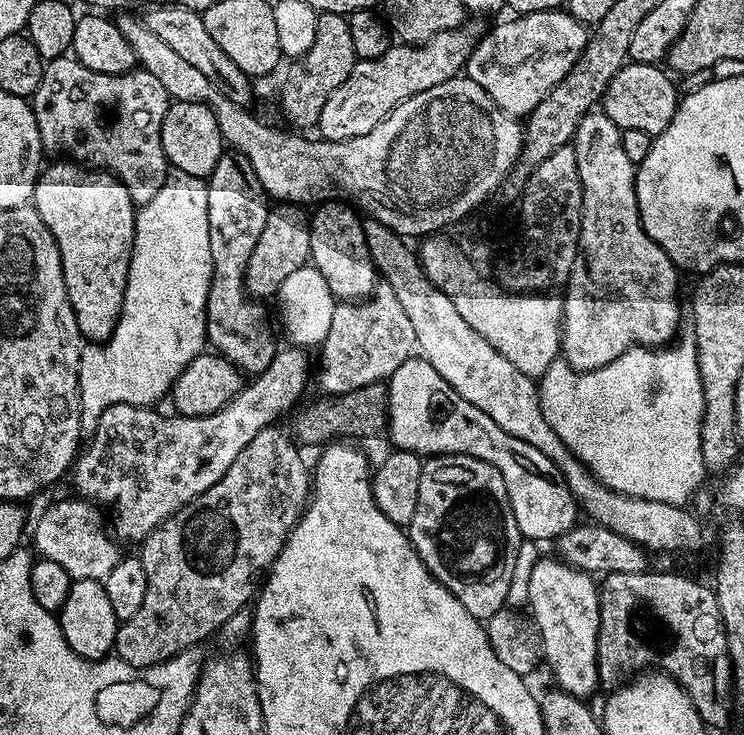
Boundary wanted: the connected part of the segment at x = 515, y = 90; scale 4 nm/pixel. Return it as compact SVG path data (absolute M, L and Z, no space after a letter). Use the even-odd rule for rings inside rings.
M566 10L525 12L512 19L516 20L508 20L477 39L475 48L468 55L466 74L471 80L478 82L478 86L482 86L486 94L490 94L493 102L507 116L526 118L534 110L534 106L538 106L538 102L542 102L546 94L550 94L550 90L554 90L554 86L562 82L562 78L566 78L566 74L582 54L590 32Z

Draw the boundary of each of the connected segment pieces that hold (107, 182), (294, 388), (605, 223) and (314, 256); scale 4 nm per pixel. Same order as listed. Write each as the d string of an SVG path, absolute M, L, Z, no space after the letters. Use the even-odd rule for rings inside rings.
M72 162L60 163L64 164L54 165L49 172L47 169L42 178L36 181L31 203L42 222L46 222L50 234L54 234L54 242L58 242L58 254L62 258L62 278L66 282L66 290L81 337L88 342L107 342L114 334L122 314L124 291L136 237L138 208L133 204L121 180L96 170L81 170Z
M295 346L281 347L270 362L270 366L266 366L266 370L255 373L241 388L240 393L229 404L222 406L222 410L214 414L163 416L160 412L152 412L156 410L148 406L143 408L133 404L110 406L98 418L96 428L87 437L82 451L74 461L70 480L72 476L72 484L76 487L75 495L99 506L106 512L108 508L110 528L117 541L142 542L166 518L173 516L178 509L186 506L194 498L198 498L198 494L210 490L214 482L221 480L226 470L230 470L234 458L238 458L238 454L242 454L242 450L246 450L246 446L254 442L257 434L262 434L262 430L275 425L276 418L282 412L287 408L295 409L301 403L300 395L303 394L308 380L310 384L308 356L309 353L305 349Z
M603 110L590 111L582 122L578 122L578 130L572 137L570 147L578 158L582 214L576 261L562 292L564 318L561 322L560 352L562 359L574 370L589 372L614 362L614 358L628 348L664 346L677 335L680 304L676 301L676 295L680 292L681 273L666 250L662 250L662 246L654 242L654 238L650 238L642 226L636 197L637 165L632 164L630 158L626 158L626 150L622 150L622 129L610 122Z
M324 204L311 213L310 264L326 278L326 286L335 294L337 301L355 302L372 295L378 283L378 271L367 249L361 217L355 207L344 204Z

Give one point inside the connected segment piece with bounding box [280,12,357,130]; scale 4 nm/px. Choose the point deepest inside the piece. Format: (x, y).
(310, 80)

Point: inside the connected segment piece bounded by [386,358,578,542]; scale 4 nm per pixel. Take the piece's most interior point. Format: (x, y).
(426, 416)

